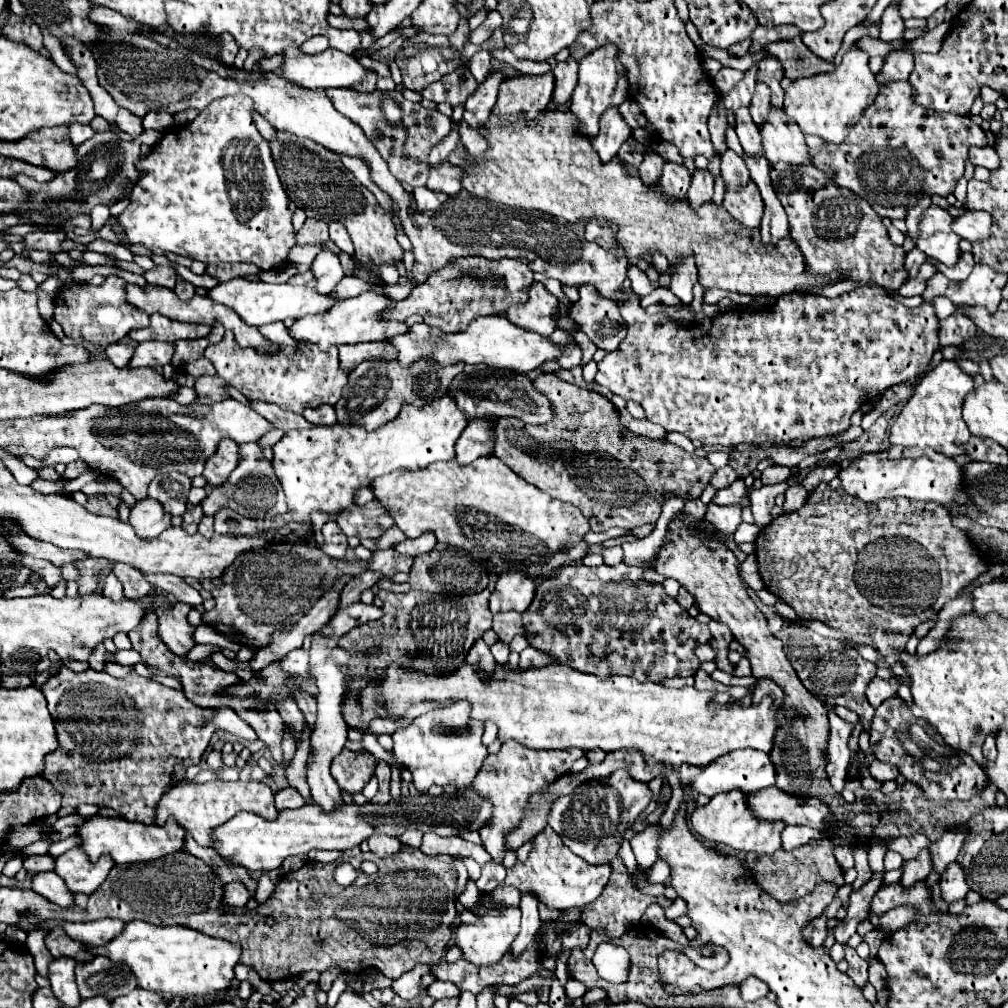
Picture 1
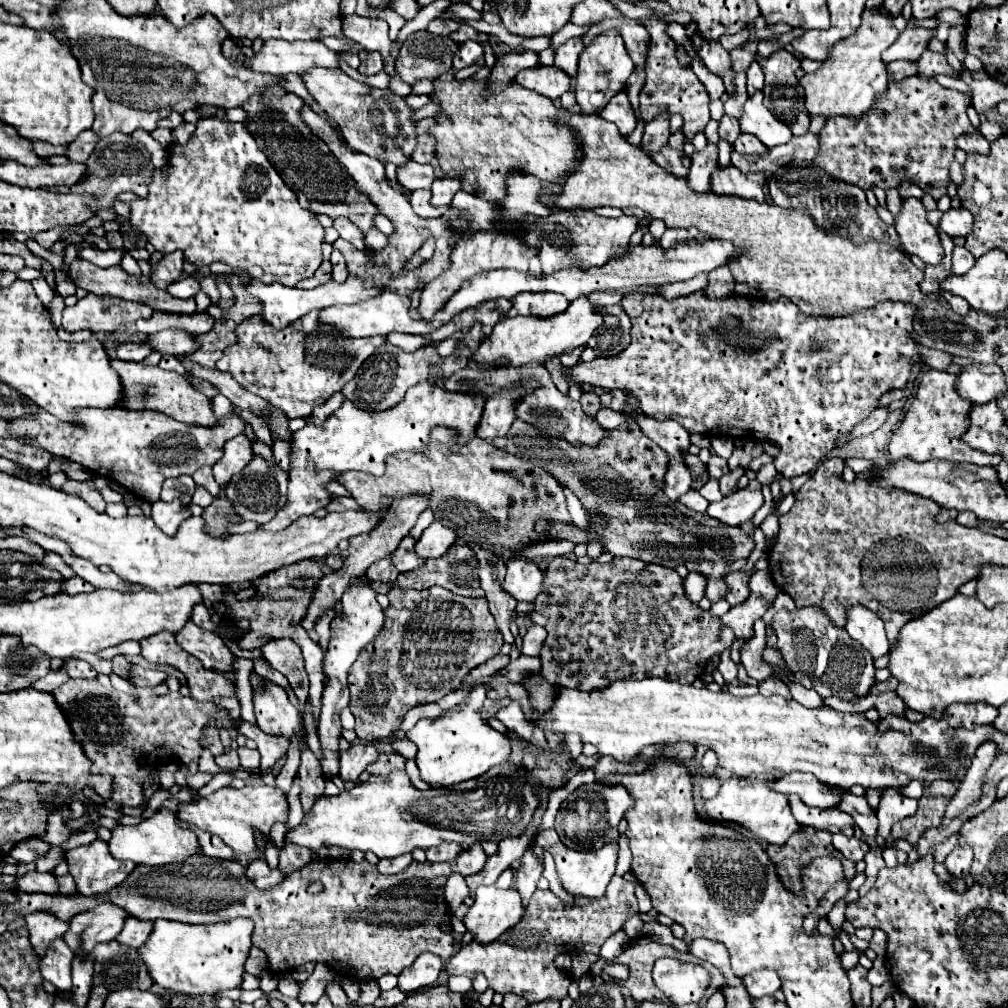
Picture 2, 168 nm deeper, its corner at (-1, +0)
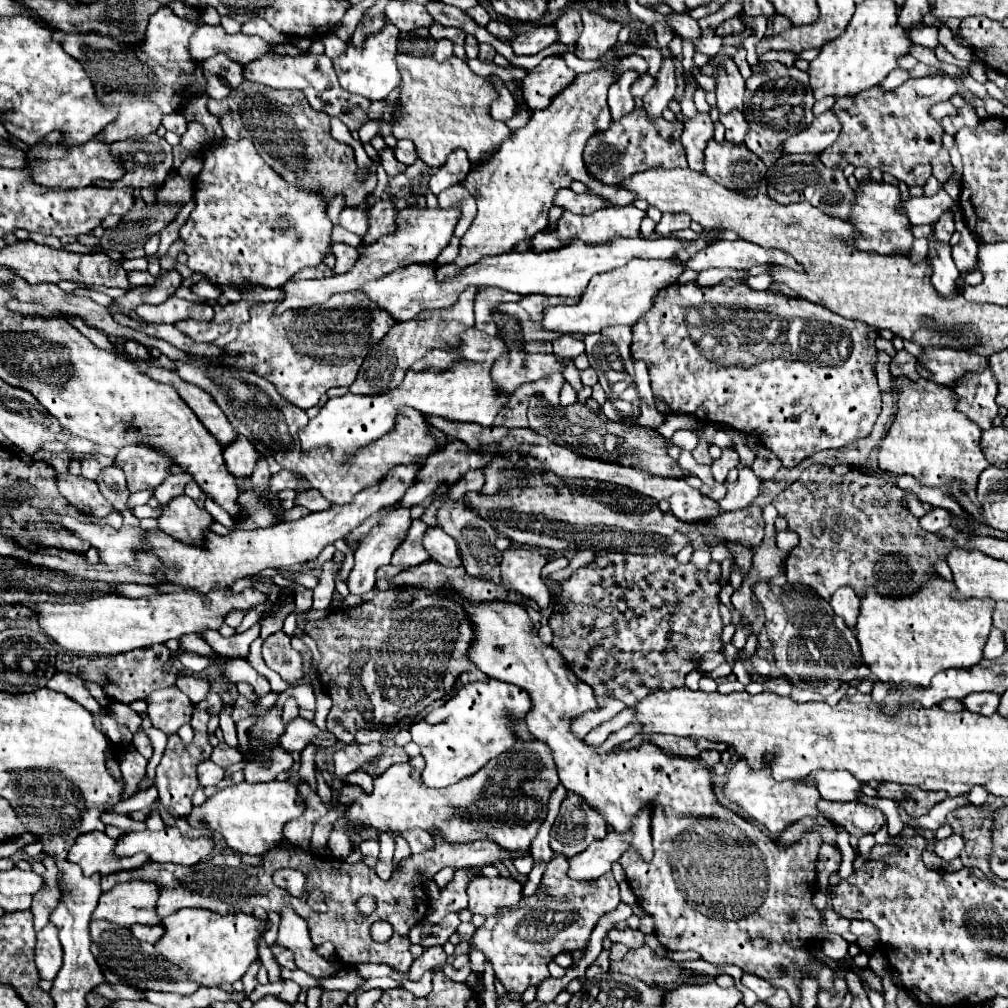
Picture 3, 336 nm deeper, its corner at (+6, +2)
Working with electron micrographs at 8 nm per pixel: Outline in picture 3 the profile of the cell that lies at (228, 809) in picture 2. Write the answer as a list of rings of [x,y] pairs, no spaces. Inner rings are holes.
[[[239,783],[233,787],[227,787],[223,791],[217,791],[213,797],[209,797],[203,805],[193,807],[191,815],[187,817],[191,827],[197,829],[209,829],[217,831],[225,837],[227,845],[245,855],[263,855],[271,851],[277,843],[283,841],[283,827],[287,821],[297,819],[305,805],[299,801],[299,791],[291,783]]]

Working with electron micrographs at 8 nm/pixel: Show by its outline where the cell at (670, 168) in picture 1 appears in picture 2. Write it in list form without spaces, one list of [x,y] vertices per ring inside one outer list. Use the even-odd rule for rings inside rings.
[[[668,145],[660,151],[660,153],[650,153],[650,157],[664,169],[668,169],[668,173],[676,175],[676,177],[686,177],[688,175],[688,167],[690,167],[690,159],[684,155],[684,151],[678,149],[670,149]]]

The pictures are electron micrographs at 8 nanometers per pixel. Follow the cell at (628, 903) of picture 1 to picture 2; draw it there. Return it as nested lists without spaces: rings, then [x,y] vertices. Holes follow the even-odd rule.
[[[614,875],[612,883],[608,885],[604,897],[596,899],[596,901],[576,901],[572,907],[562,905],[552,891],[536,891],[532,895],[532,901],[528,903],[528,909],[524,911],[524,917],[520,919],[518,925],[514,925],[512,929],[508,929],[508,933],[504,933],[504,937],[498,937],[492,945],[476,945],[476,941],[472,941],[468,947],[460,949],[454,957],[450,957],[446,961],[444,971],[448,975],[468,975],[470,979],[474,979],[476,973],[484,973],[490,987],[498,993],[516,993],[528,999],[528,1003],[540,1003],[546,999],[564,999],[568,995],[568,985],[572,983],[568,973],[562,973],[560,969],[554,967],[554,957],[558,953],[564,951],[588,951],[588,953],[596,953],[594,949],[600,949],[602,943],[614,935],[632,915],[638,913],[638,901],[634,895],[634,883],[624,881],[622,877]]]

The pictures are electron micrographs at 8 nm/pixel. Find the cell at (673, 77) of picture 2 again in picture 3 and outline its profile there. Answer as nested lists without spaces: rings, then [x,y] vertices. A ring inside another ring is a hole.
[[[649,73],[641,75],[641,77],[633,83],[633,95],[635,95],[637,99],[641,99],[641,97],[648,93],[649,89],[653,87],[653,83],[655,83],[655,79],[653,79]]]

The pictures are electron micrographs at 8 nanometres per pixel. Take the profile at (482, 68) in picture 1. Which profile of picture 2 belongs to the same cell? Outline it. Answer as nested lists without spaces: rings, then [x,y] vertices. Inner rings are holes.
[[[466,41],[466,43],[462,43],[460,47],[462,47],[462,49],[458,49],[456,59],[454,59],[454,69],[464,69],[464,67],[470,67],[470,65],[474,65],[476,61],[484,59],[484,47],[482,47],[482,43]]]

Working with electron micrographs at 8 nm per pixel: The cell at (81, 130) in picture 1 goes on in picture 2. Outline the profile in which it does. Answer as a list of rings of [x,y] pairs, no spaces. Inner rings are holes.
[[[32,141],[32,145],[34,145],[34,151],[36,151],[36,155],[40,155],[40,157],[50,157],[50,155],[66,155],[66,151],[68,151],[68,145],[60,145],[60,147],[54,147],[54,145],[48,145],[48,143],[44,143],[44,141]]]

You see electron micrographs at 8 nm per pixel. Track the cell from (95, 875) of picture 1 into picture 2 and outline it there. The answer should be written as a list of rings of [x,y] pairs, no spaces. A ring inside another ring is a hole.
[[[100,839],[66,851],[70,875],[78,893],[100,895],[120,885],[124,877],[136,867],[132,861],[118,861],[110,855],[108,845]]]

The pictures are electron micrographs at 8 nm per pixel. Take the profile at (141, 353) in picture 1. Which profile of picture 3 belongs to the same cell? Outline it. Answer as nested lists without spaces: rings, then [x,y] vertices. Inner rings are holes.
[[[185,319],[175,323],[185,335],[189,335],[195,341],[215,341],[217,337],[225,335],[231,329],[231,323],[203,323],[197,319]]]

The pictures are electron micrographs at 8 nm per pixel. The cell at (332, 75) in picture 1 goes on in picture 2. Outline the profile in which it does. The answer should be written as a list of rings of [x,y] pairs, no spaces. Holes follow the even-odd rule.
[[[264,41],[260,53],[248,59],[254,69],[284,77],[288,73],[306,75],[312,67],[340,69],[340,55],[322,41]]]

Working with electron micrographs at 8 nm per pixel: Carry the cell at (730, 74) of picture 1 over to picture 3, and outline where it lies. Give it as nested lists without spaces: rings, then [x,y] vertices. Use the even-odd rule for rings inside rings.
[[[687,13],[669,15],[669,17],[667,17],[667,25],[669,25],[673,31],[677,31],[683,39],[695,41],[695,39],[699,39],[699,35],[701,35],[701,29],[699,29],[697,21],[695,21],[693,17],[689,17]]]

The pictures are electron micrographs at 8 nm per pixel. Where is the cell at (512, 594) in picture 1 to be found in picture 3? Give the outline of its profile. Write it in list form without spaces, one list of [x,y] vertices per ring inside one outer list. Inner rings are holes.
[[[507,549],[503,551],[501,561],[501,581],[509,589],[517,589],[527,595],[541,609],[547,609],[551,591],[541,579],[541,569],[545,563],[547,557],[543,557],[537,549]]]

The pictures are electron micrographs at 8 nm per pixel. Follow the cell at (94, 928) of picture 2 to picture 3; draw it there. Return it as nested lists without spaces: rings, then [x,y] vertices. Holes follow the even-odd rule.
[[[131,881],[115,885],[111,891],[99,897],[99,905],[93,913],[93,919],[107,919],[115,927],[141,925],[161,925],[157,915],[159,885],[147,881]]]

